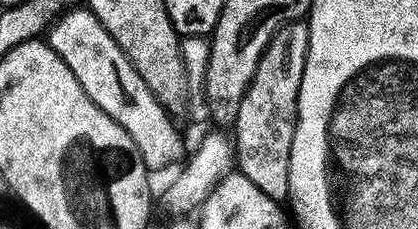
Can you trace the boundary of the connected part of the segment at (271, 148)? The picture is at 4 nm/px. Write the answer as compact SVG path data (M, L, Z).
M291 23L274 36L260 67L256 67L256 79L248 87L244 101L240 103L236 130L237 168L268 199L279 203L290 199L290 168L292 167L292 143L296 139L298 126L298 104L300 103L300 87L304 83L304 67L308 67L308 51L310 50L310 30L305 24Z

